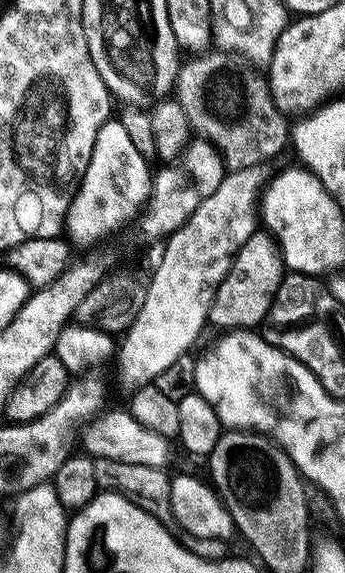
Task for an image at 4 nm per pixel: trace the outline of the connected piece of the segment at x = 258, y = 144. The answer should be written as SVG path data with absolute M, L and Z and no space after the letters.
M207 52L202 56L192 57L180 67L176 82L175 96L185 110L192 131L200 139L208 140L218 147L228 171L249 168L253 165L269 163L270 158L278 156L283 145L289 142L289 122L271 95L271 88L266 77L263 78L256 67L232 56L230 53L215 54Z

